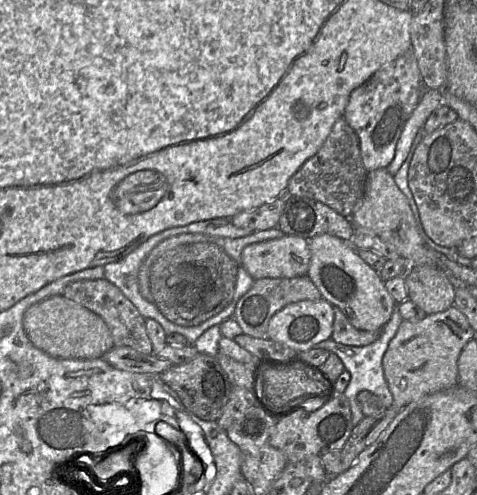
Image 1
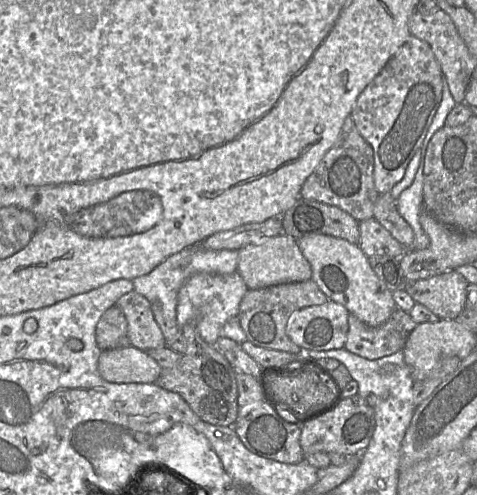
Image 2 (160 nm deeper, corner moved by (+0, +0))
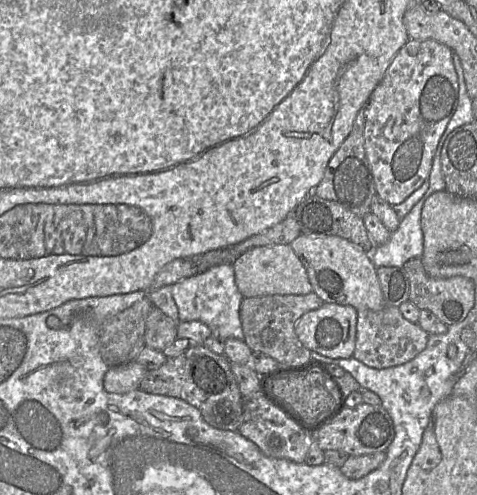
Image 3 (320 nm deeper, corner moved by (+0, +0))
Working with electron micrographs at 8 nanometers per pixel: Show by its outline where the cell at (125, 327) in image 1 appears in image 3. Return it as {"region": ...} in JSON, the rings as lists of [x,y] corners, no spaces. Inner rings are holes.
{"region":[[[156,306],[152,307],[145,326],[145,346],[162,351],[177,339],[177,325]]]}

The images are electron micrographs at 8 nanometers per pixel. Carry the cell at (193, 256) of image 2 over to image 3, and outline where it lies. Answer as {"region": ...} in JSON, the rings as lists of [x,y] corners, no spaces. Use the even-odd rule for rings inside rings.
{"region":[[[231,263],[213,266],[170,287],[180,321],[200,321],[210,328],[211,336],[216,339],[244,340],[240,320],[240,306],[244,297],[235,283],[235,273]]]}

